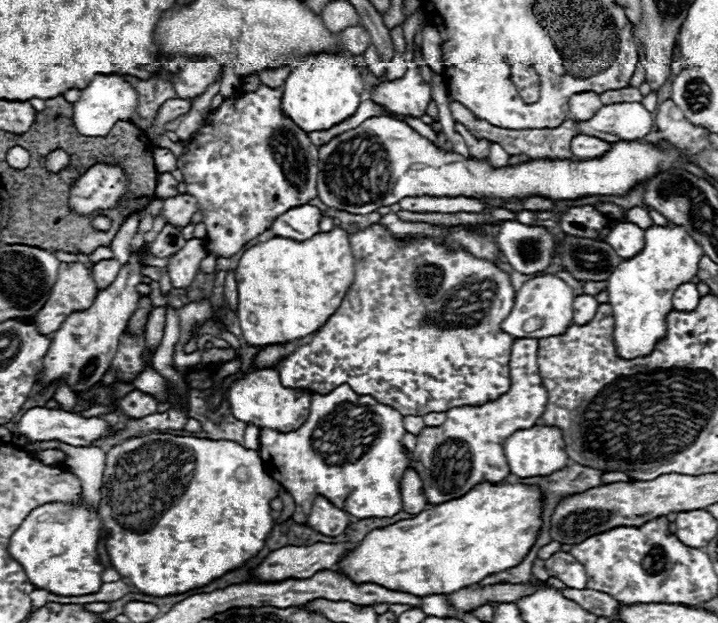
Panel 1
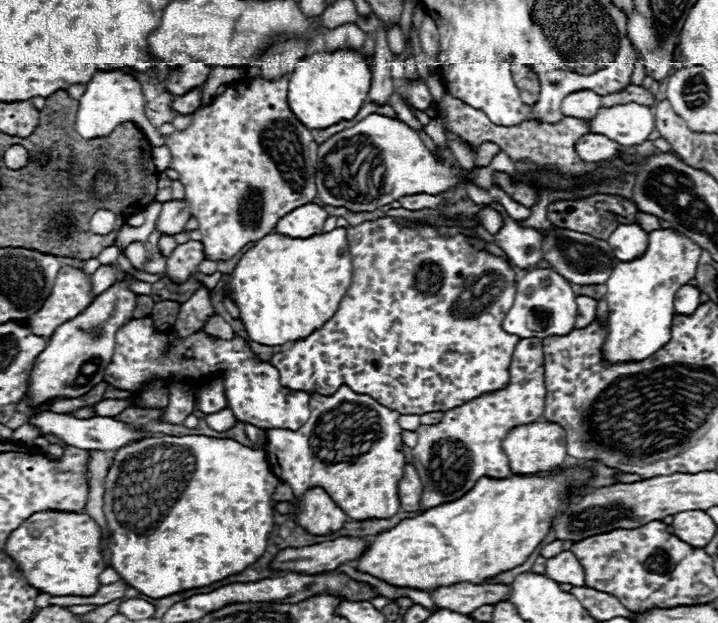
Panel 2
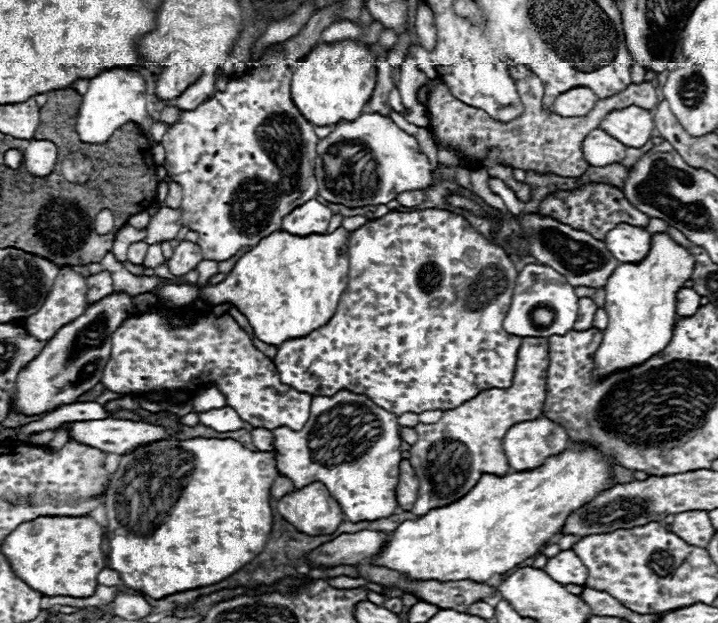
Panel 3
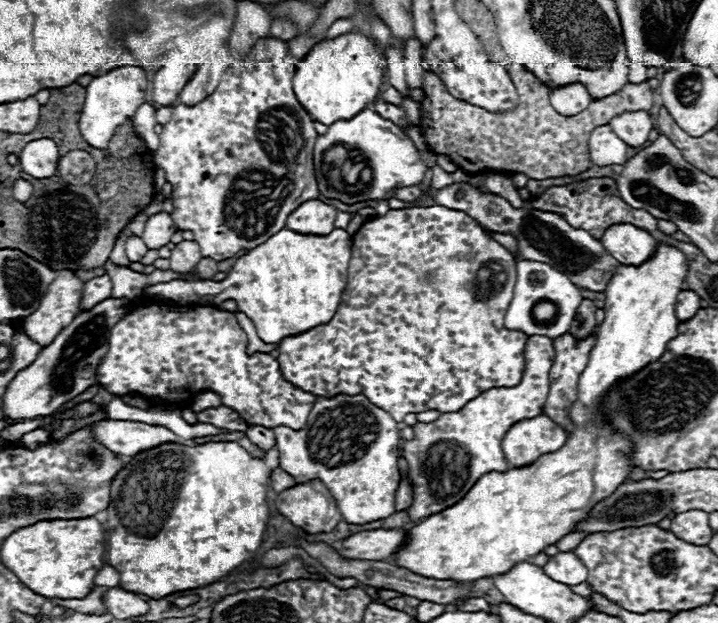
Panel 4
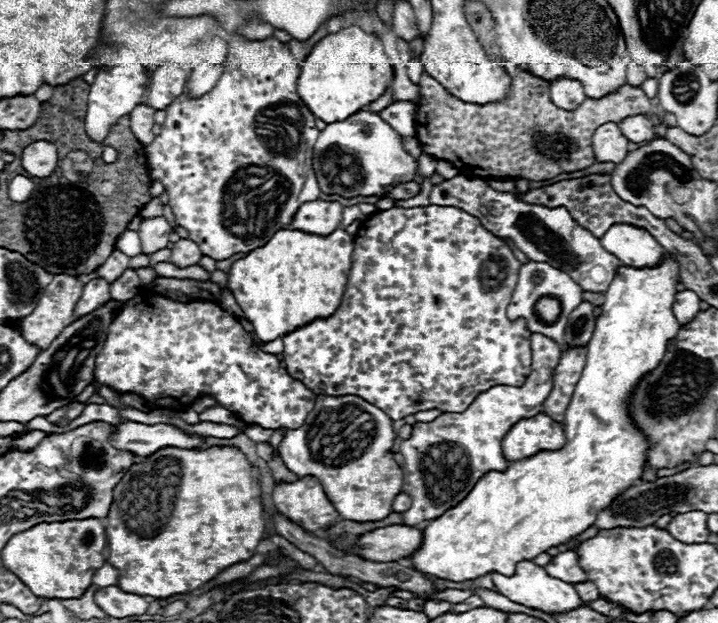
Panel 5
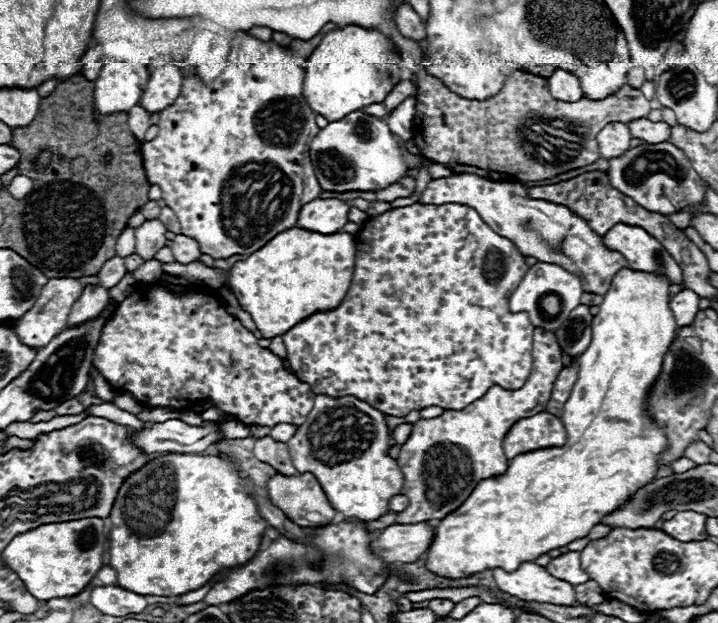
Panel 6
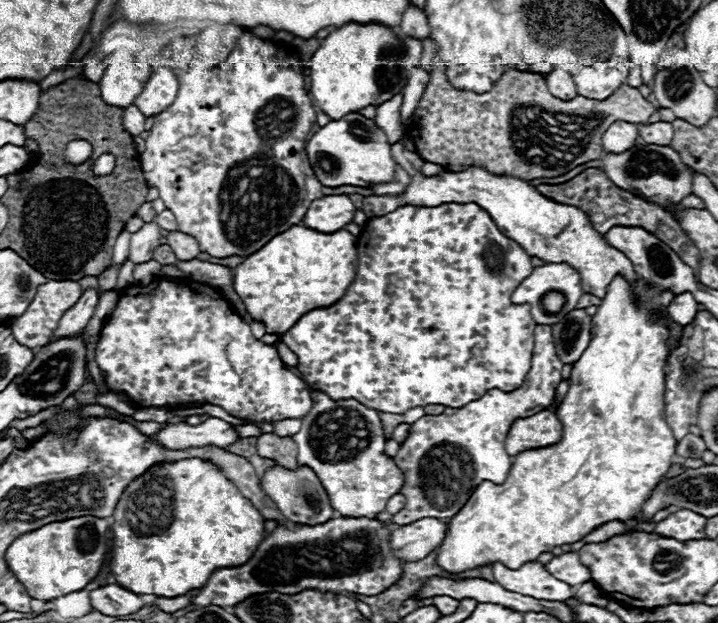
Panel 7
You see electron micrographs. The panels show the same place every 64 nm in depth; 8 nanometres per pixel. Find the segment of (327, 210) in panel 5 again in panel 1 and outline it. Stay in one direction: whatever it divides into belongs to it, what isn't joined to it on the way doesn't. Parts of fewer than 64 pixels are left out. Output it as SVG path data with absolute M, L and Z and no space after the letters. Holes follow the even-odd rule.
M304 204L298 208L290 208L290 212L278 216L270 226L270 232L274 236L282 236L290 240L308 240L320 232L322 218L324 216L316 206Z

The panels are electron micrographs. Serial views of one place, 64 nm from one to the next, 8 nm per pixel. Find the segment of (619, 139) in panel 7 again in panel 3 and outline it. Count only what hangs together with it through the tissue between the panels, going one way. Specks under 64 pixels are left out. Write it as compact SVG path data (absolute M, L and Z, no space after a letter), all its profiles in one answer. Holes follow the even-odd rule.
M596 128L586 136L586 140L582 144L582 152L584 152L588 164L608 166L608 164L618 164L624 160L626 146L622 142L618 142L614 136L610 136L606 130Z

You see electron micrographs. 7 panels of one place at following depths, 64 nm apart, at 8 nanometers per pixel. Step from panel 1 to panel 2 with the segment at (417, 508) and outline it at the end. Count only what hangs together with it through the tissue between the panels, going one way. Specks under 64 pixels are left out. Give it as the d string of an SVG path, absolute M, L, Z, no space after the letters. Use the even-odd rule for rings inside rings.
M406 464L402 480L398 482L400 508L406 512L418 512L420 496L422 496L422 482L418 478L418 472L414 470L412 464Z

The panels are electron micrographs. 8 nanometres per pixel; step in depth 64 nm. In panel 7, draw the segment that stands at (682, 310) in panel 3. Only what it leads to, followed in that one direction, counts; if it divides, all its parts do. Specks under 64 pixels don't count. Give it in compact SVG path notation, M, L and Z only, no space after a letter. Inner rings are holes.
M684 292L684 294L674 296L672 304L666 310L674 322L686 326L694 320L694 316L698 312L698 302L694 300L694 296L690 296L690 292Z

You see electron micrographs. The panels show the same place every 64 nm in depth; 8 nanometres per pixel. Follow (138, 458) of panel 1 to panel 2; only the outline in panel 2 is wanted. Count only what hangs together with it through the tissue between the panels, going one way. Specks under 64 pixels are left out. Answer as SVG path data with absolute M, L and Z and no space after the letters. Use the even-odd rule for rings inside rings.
M152 436L146 440L138 440L134 444L128 444L126 448L120 448L114 458L114 466L108 470L108 476L104 480L104 514L110 528L110 544L112 550L112 568L122 576L122 580L136 588L138 592L150 596L150 598L164 598L182 590L210 586L212 582L224 580L230 574L242 572L246 566L250 566L256 558L260 558L266 550L268 534L274 526L274 510L272 510L272 494L280 480L270 472L266 462L264 450L254 450L248 446L242 446L236 440L230 438L208 438L208 436Z

